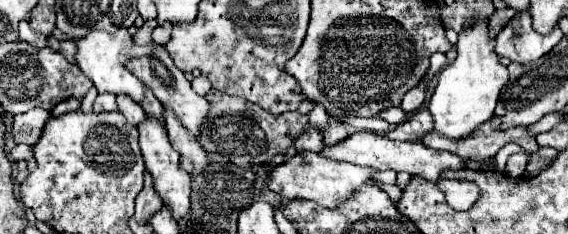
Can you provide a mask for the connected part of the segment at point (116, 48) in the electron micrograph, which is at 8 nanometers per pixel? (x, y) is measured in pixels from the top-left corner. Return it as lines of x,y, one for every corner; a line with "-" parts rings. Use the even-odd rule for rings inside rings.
127,28
119,29
115,35
111,35
111,33
107,33
107,31
98,30
87,33
85,37
81,37
81,39
75,41
75,43
77,43
75,61
77,61
79,69
93,81
93,85
97,87
99,93
103,93
103,91
109,91
109,93
115,93
115,95
127,93
127,95
131,95
131,97
139,103
141,97
143,97
143,91
145,91
145,89
143,89
143,83
141,83
141,81
139,81
139,79
137,79
121,61
119,61
121,49
127,47
127,45
133,44
131,36
127,34

